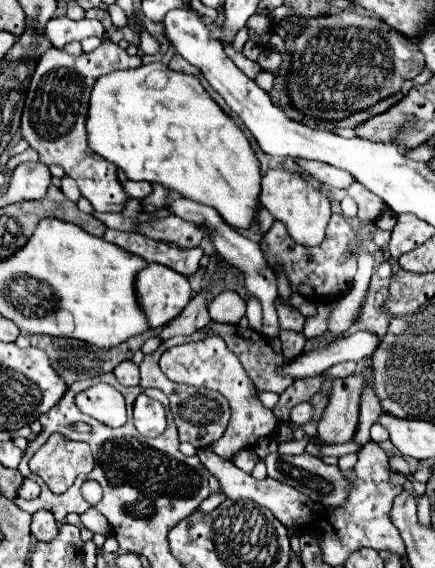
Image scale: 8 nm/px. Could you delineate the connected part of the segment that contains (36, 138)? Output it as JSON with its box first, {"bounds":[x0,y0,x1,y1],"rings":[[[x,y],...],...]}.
{"bounds":[21,41,143,213],"rings":[[[105,41],[93,53],[81,53],[77,57],[67,55],[59,49],[49,49],[41,55],[37,63],[37,75],[31,79],[27,93],[27,109],[23,109],[21,135],[31,149],[39,153],[43,165],[61,165],[65,173],[75,179],[81,195],[101,213],[121,213],[129,195],[117,179],[117,167],[105,161],[101,155],[93,153],[87,145],[87,107],[89,95],[95,81],[101,75],[107,75],[117,69],[135,69],[141,67],[143,59],[139,55],[127,55],[119,45]]]}

